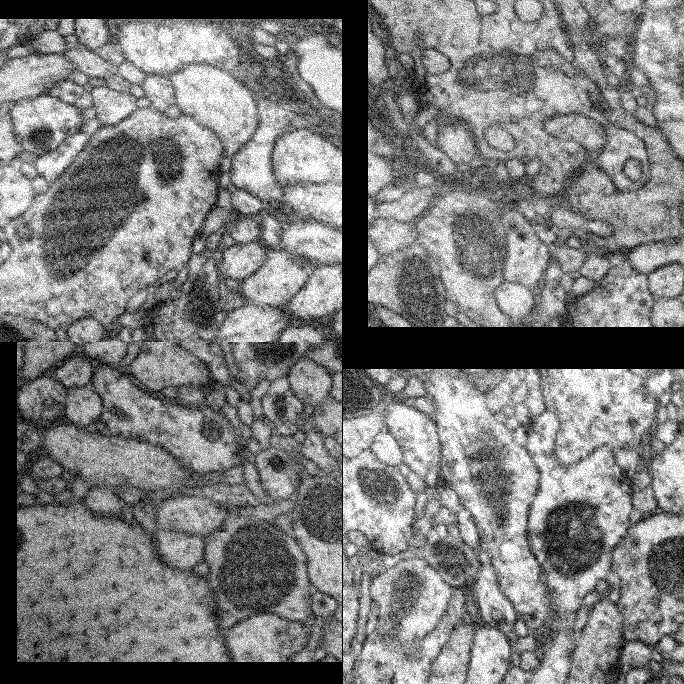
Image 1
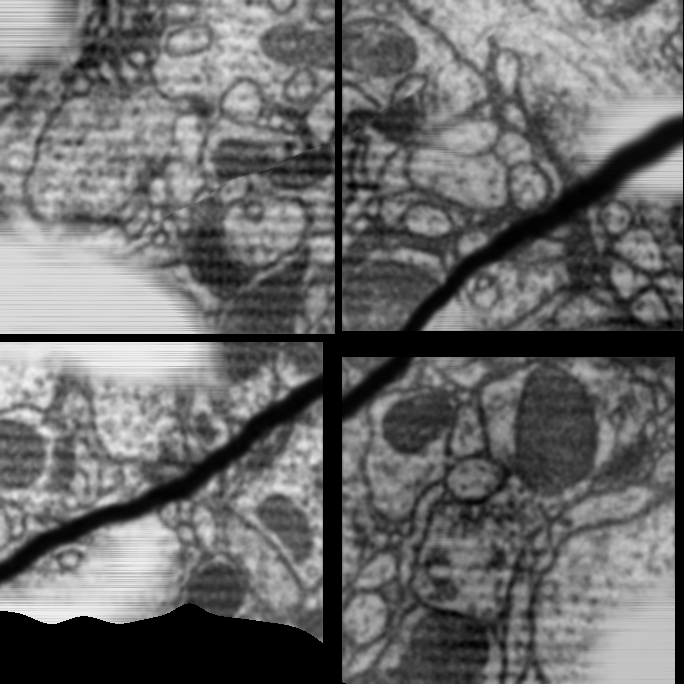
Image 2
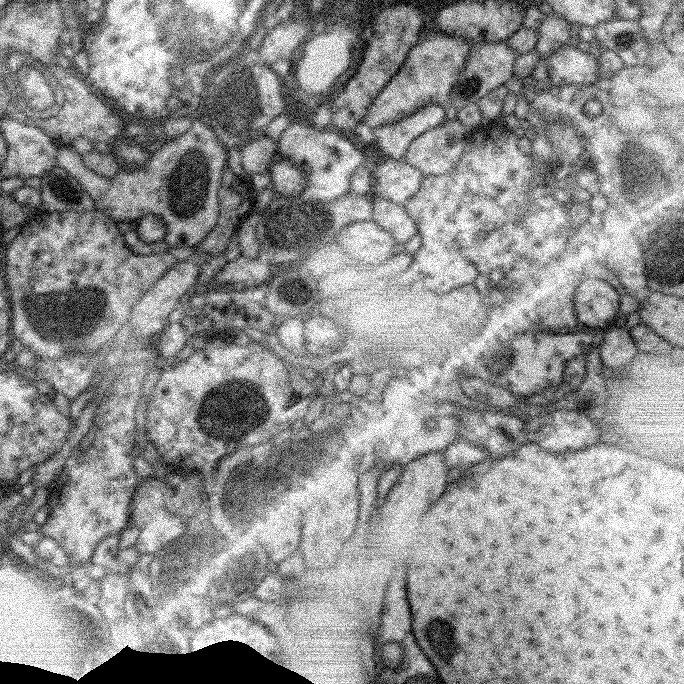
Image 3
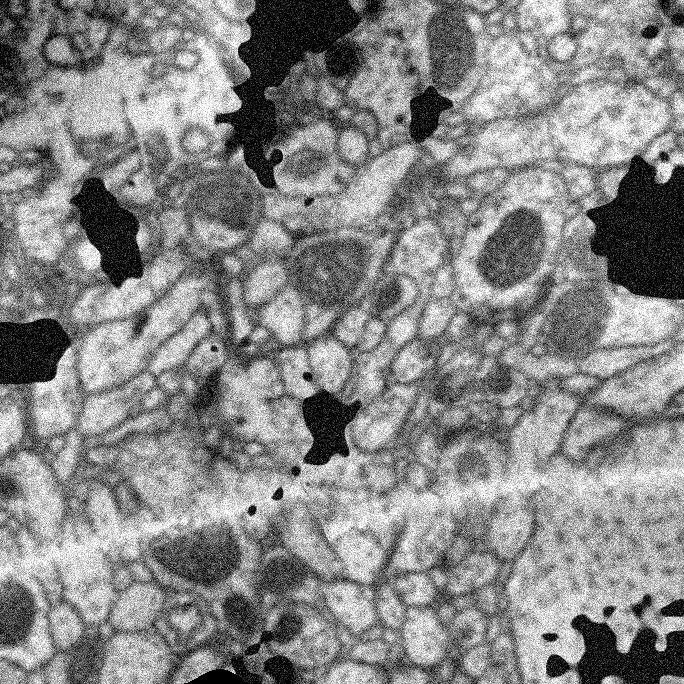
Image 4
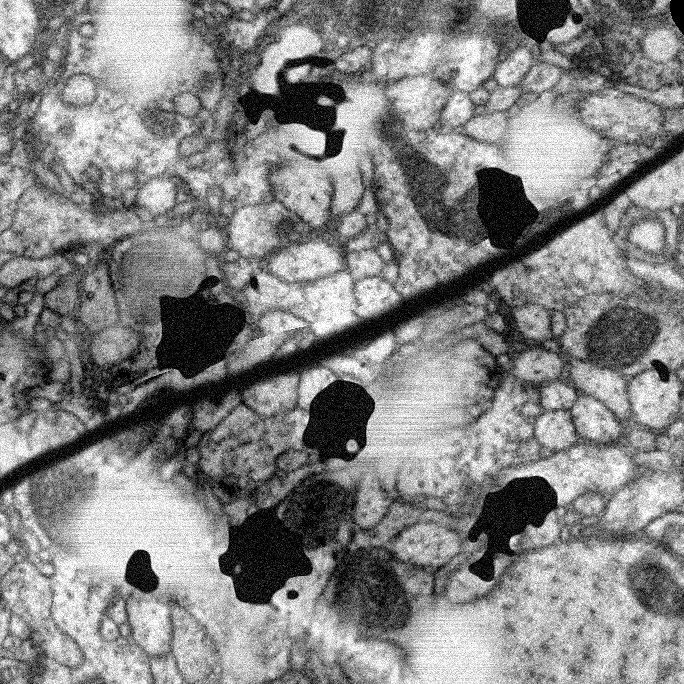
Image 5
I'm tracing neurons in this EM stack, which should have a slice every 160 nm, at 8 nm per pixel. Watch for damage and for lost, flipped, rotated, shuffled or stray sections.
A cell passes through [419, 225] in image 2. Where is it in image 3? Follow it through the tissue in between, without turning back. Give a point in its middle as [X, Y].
[331, 161]

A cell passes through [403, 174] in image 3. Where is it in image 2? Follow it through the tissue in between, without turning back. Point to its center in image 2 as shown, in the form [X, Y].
[530, 185]

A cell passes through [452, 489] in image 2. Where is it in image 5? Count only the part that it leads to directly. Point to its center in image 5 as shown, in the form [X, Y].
[425, 546]

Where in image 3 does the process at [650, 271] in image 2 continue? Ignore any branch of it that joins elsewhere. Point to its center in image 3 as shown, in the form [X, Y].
[598, 303]

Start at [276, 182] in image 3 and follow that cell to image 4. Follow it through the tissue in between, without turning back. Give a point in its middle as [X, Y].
[265, 281]

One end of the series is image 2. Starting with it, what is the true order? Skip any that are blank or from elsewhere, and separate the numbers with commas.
2, 5, 1, 4, 3

